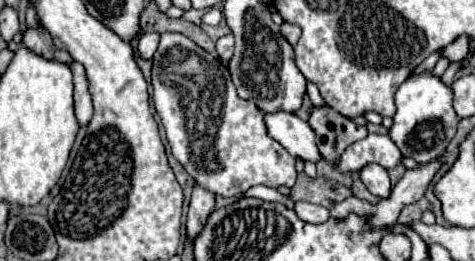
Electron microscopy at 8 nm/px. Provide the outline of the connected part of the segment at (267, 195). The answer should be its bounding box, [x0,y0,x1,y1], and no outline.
[243,185,293,209]

